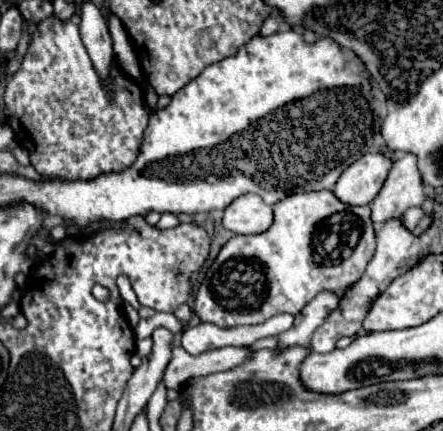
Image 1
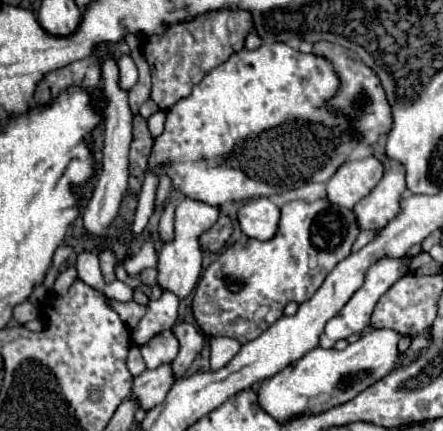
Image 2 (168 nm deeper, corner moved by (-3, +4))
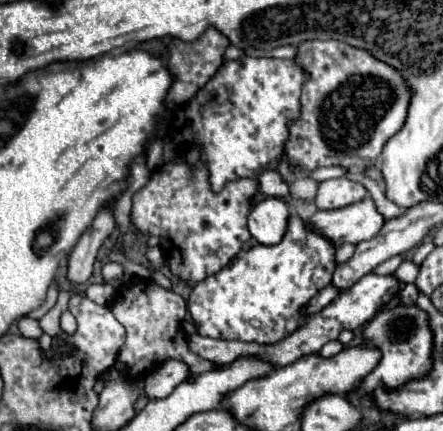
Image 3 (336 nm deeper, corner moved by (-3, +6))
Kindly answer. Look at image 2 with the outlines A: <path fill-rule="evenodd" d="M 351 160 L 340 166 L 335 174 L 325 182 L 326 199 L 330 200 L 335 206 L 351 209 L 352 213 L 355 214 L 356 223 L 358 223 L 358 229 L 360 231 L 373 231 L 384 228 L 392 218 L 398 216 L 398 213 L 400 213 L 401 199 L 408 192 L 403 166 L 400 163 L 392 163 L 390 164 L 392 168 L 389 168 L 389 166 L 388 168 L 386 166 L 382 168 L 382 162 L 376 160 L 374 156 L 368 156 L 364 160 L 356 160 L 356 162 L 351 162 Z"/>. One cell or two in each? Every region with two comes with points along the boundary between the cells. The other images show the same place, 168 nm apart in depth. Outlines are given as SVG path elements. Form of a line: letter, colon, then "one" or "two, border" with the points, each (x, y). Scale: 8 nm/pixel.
A: two, border (386, 168), (375, 186), (351, 209)

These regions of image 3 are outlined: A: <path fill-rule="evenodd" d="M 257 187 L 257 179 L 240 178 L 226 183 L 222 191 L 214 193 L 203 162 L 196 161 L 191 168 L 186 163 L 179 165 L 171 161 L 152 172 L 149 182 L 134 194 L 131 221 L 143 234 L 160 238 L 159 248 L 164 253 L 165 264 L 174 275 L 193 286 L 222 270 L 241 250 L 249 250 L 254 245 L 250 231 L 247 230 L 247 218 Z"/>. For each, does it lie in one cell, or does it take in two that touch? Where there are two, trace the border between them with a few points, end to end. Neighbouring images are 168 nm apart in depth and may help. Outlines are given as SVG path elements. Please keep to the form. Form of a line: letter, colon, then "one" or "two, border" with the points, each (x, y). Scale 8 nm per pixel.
A: one

